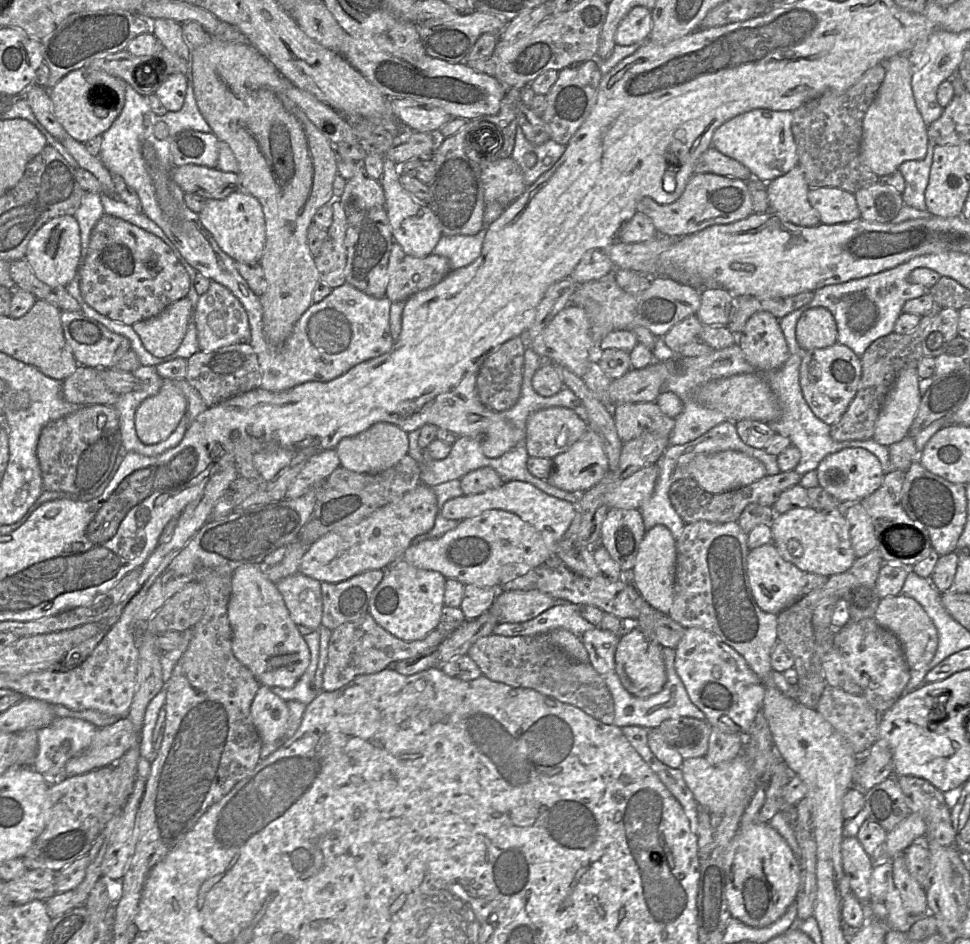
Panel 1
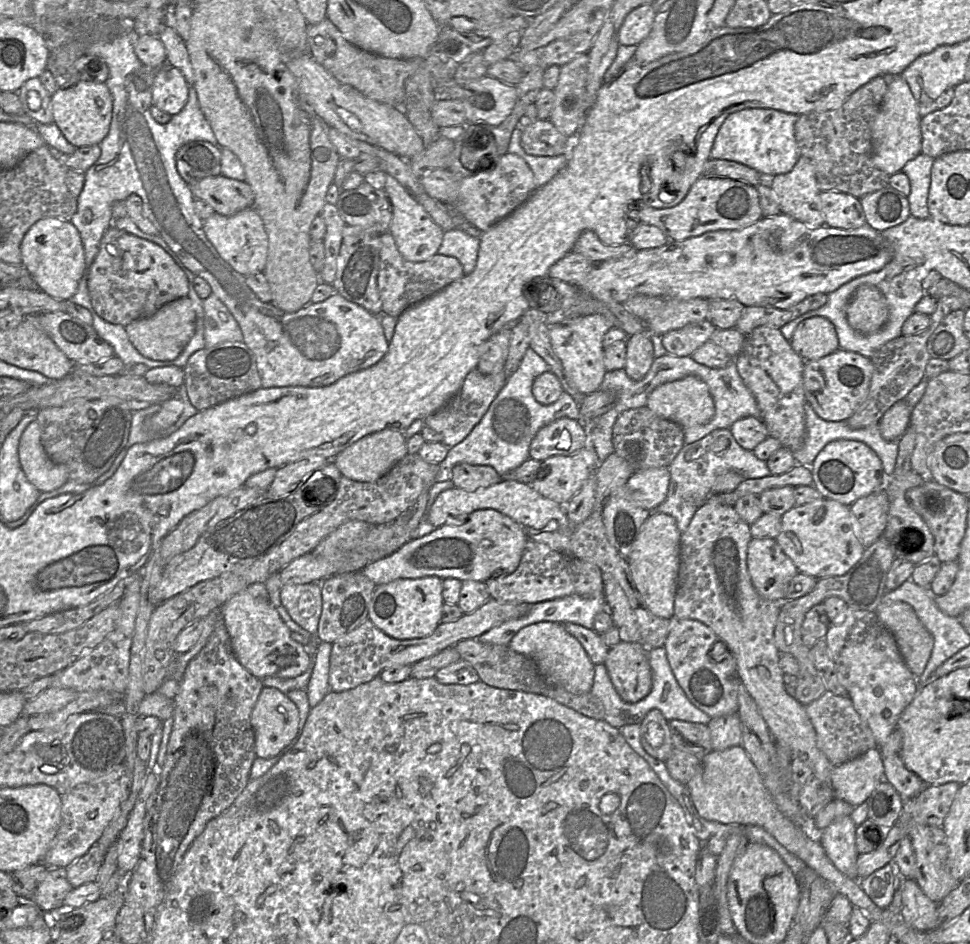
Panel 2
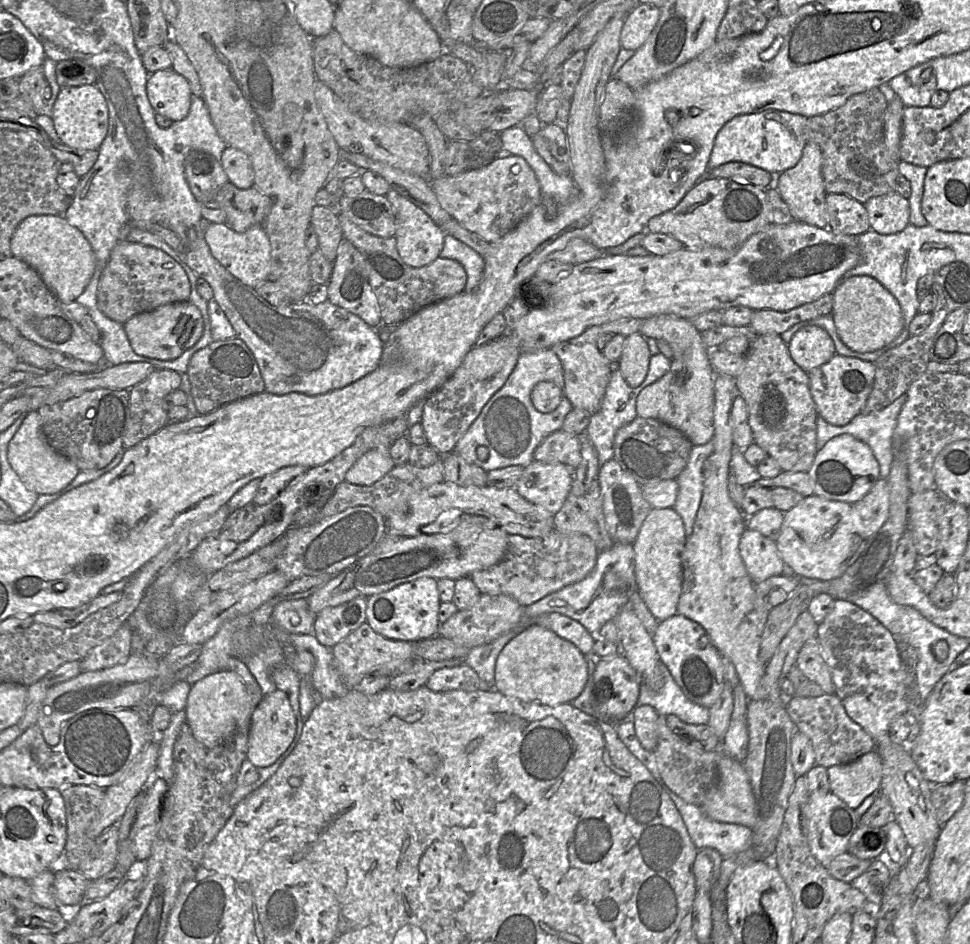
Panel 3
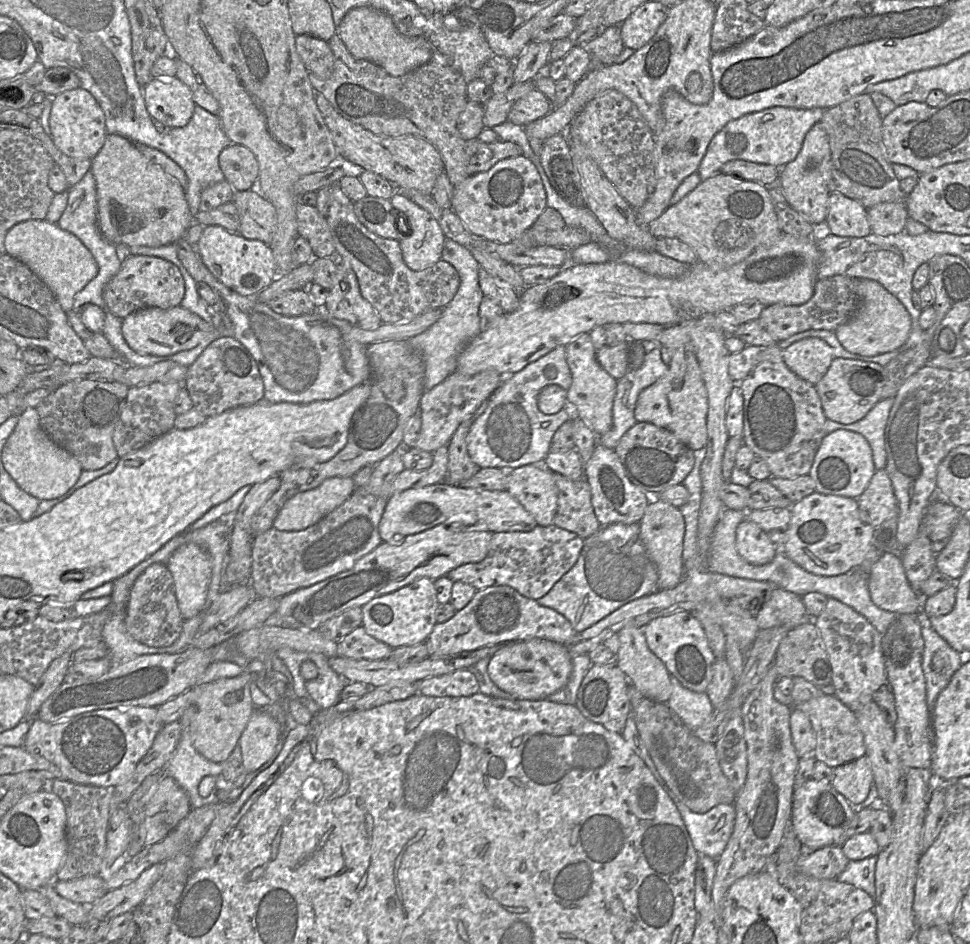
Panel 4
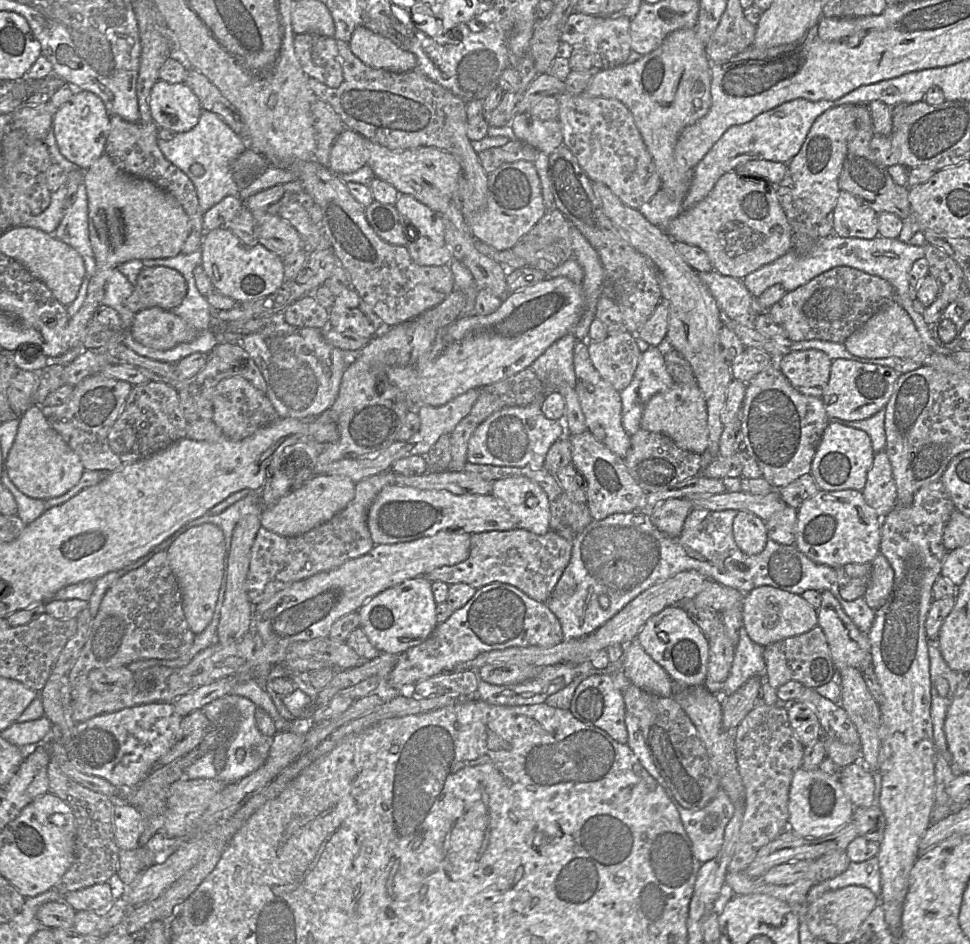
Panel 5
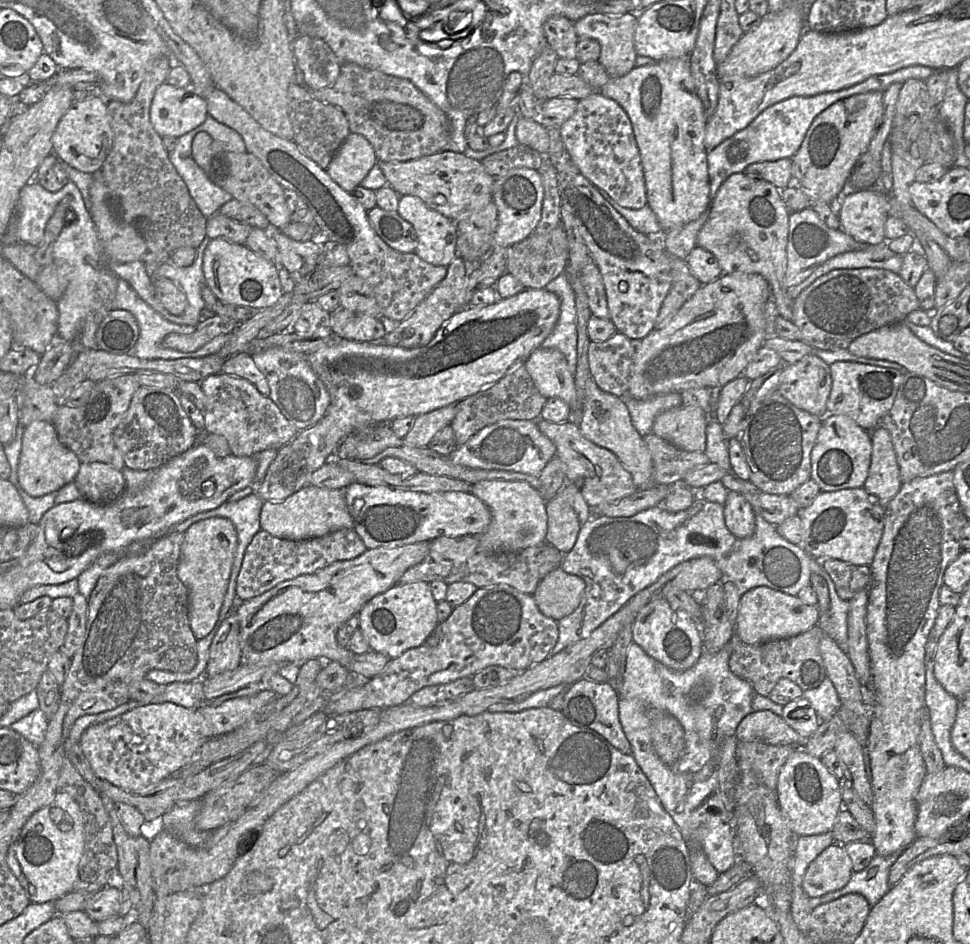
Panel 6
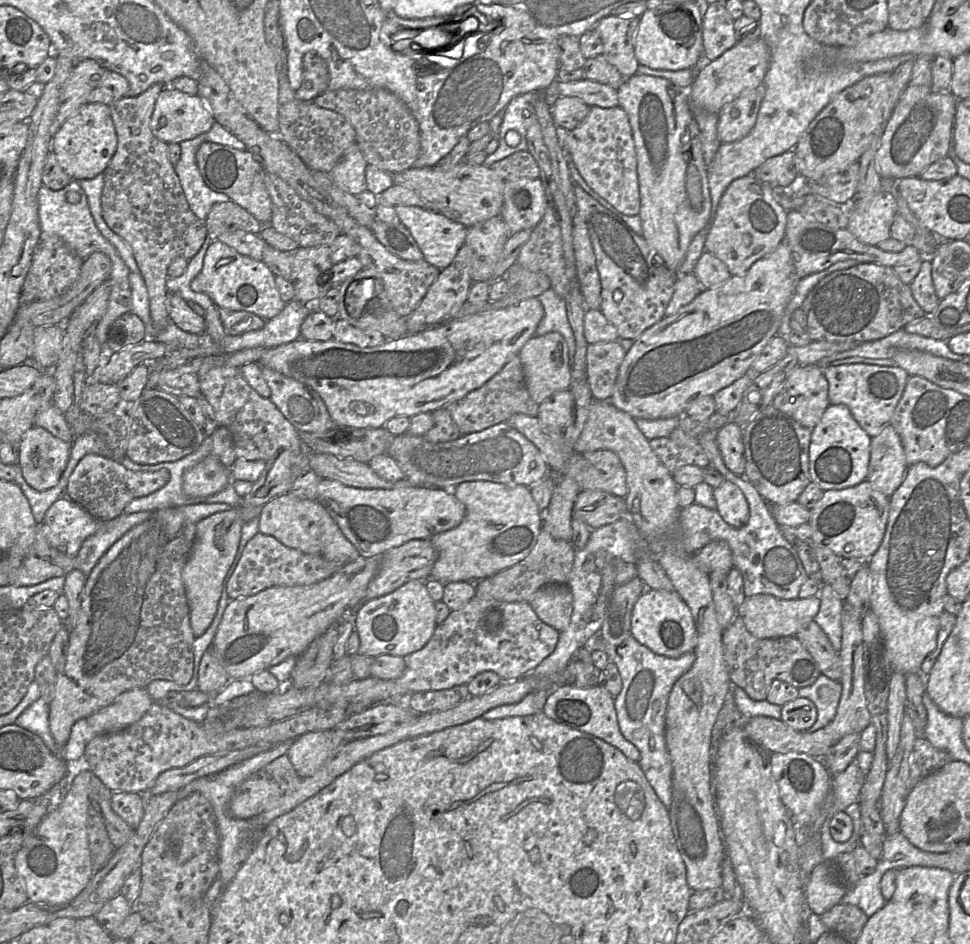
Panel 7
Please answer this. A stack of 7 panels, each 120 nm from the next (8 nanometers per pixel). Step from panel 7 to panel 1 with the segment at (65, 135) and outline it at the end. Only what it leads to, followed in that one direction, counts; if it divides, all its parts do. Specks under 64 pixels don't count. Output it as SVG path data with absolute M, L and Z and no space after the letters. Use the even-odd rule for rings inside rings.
M82 67L71 71L49 90L55 116L63 126L69 137L85 143L86 141L104 134L121 113L124 100L126 82L104 71ZM103 106L107 109L107 116L100 118L95 114L95 107Z

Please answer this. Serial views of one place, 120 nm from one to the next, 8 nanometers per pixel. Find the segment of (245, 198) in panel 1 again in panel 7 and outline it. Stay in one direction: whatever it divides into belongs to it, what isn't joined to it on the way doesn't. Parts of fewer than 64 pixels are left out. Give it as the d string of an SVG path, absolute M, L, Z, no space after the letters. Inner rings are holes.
M213 240L207 248L202 269L190 286L195 292L206 293L218 308L247 311L264 320L278 315L286 305L277 289L275 275L262 260L244 256L219 240Z

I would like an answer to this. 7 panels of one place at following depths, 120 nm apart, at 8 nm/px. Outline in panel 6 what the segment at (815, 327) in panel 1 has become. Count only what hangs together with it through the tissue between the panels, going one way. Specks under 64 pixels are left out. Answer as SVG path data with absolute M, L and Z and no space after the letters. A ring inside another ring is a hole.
M810 353L794 363L785 364L777 390L797 408L824 417L831 385L830 366Z

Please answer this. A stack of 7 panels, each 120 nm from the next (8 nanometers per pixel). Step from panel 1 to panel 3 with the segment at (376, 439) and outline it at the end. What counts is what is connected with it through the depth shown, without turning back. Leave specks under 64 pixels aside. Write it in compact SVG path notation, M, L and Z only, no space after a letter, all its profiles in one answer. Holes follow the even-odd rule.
M372 449L362 455L348 470L345 481L370 486L395 467L389 449Z

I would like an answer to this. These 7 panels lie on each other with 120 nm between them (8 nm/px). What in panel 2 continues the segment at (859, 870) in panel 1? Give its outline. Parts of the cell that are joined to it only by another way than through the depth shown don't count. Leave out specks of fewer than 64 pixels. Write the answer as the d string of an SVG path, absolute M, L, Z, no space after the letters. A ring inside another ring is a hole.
M849 815L835 819L825 829L818 831L817 839L837 870L850 879L858 880L855 846L856 824Z

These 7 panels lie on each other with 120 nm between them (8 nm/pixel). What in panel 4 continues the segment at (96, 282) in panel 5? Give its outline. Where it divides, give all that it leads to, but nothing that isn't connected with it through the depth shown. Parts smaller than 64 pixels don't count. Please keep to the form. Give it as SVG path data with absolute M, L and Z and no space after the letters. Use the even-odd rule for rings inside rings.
M117 134L107 135L102 149L91 161L90 171L96 183L97 225L107 241L128 247L160 247L185 238L187 230L195 222L185 198L185 190L161 166L148 160L134 142Z

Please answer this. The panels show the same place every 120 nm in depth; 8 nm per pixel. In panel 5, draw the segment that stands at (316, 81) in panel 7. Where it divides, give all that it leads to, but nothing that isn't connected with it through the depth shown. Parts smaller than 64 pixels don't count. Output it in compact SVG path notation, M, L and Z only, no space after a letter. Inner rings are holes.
M296 34L296 56L304 72L330 88L343 82L339 50L333 37L317 34Z

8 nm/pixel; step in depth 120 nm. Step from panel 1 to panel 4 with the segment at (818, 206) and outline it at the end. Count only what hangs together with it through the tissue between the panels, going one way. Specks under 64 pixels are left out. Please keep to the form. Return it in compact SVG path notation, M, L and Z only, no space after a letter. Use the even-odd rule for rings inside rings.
M839 192L829 196L826 225L829 233L841 237L865 237L872 233L867 209Z

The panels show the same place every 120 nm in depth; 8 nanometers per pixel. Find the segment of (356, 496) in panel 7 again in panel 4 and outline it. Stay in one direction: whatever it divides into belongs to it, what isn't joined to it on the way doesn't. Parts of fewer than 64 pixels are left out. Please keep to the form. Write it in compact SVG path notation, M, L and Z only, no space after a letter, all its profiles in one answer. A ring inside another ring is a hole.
M438 483L423 488L408 489L389 498L379 523L382 541L400 542L409 535L431 529L447 520L473 525L472 529L492 533L528 532L538 526L535 518L508 491L488 491L463 488L450 483Z

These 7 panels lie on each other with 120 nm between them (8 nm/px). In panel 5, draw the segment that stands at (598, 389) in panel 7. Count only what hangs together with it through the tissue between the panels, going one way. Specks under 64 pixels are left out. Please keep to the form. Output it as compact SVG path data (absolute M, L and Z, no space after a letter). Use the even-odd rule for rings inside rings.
M626 331L608 334L601 341L589 341L590 360L600 376L618 392L632 381L641 352L634 335Z

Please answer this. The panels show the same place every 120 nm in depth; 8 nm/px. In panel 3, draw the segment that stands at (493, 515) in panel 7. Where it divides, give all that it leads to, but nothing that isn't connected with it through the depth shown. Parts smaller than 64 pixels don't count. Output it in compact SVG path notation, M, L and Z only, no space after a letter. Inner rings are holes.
M532 461L524 467L517 492L555 516L571 493L573 469L562 463Z

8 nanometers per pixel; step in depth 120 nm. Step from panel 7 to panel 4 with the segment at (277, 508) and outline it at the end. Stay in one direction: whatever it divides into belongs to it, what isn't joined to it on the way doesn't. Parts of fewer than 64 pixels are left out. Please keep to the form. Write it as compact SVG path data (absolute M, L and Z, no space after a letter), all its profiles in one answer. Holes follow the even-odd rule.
M332 477L318 487L298 493L277 514L273 528L301 531L313 526L346 500L356 489L353 477Z

